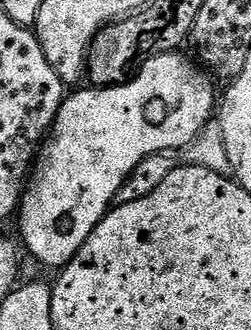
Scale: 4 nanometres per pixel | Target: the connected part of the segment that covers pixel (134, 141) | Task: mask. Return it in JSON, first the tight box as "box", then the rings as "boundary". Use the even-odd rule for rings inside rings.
{"box":[18,51,218,270],"boundary":[[[175,51],[163,52],[163,54],[161,54],[160,56],[149,56],[148,61],[146,61],[145,64],[142,67],[140,67],[139,72],[137,72],[136,75],[132,77],[132,79],[127,80],[125,84],[110,84],[107,86],[87,86],[88,88],[81,87],[79,90],[76,90],[76,91],[81,90],[81,92],[76,92],[73,94],[73,96],[72,93],[65,95],[64,102],[63,104],[61,104],[60,109],[58,110],[58,114],[56,115],[56,121],[52,123],[52,130],[51,132],[48,133],[37,155],[35,165],[32,169],[32,175],[26,184],[24,199],[20,201],[20,211],[18,213],[18,221],[20,220],[21,232],[21,234],[19,233],[19,235],[22,237],[22,243],[26,249],[27,255],[31,257],[31,259],[33,256],[33,258],[36,259],[37,262],[40,263],[42,267],[56,268],[55,270],[62,270],[63,268],[65,268],[65,266],[67,266],[67,264],[70,263],[71,260],[73,260],[74,257],[76,257],[76,255],[78,254],[78,250],[82,250],[82,246],[86,242],[86,238],[90,238],[90,234],[94,234],[94,230],[102,222],[102,218],[105,216],[105,214],[107,214],[107,212],[110,211],[110,209],[113,207],[114,201],[117,199],[117,197],[119,197],[120,191],[124,188],[124,183],[131,178],[131,176],[134,174],[134,170],[136,169],[136,167],[139,166],[139,164],[142,163],[143,160],[145,160],[146,158],[150,158],[151,156],[159,156],[161,154],[176,154],[179,153],[178,151],[179,148],[180,151],[187,149],[188,145],[193,144],[196,141],[196,139],[200,136],[200,133],[203,132],[204,129],[208,127],[210,121],[213,119],[214,109],[217,107],[218,104],[218,92],[216,96],[215,90],[212,89],[212,84],[214,85],[213,77],[209,75],[209,73],[205,71],[205,69],[201,67],[201,65],[197,63],[195,59],[189,58],[189,60],[187,60],[186,57],[180,55],[184,54],[181,54],[179,51]]]}

